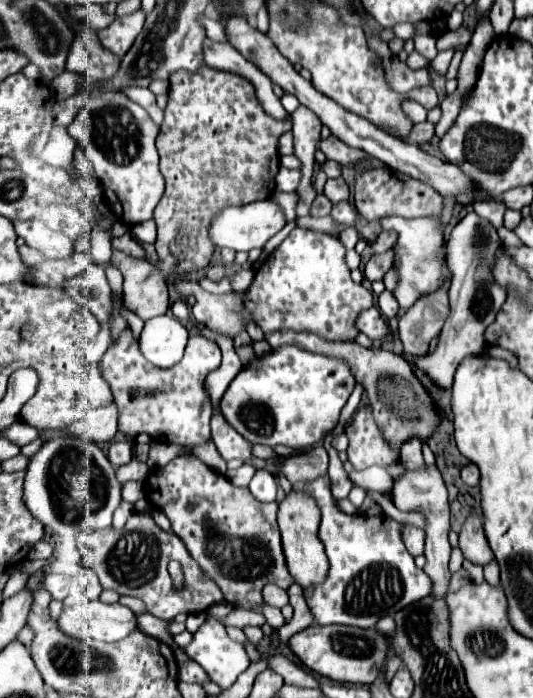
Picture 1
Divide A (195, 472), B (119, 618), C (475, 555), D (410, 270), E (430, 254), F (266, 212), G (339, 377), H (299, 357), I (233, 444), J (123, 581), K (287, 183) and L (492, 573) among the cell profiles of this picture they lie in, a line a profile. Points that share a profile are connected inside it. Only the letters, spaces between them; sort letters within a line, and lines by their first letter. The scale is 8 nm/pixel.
A
B
C
D E
F
G H
I
J
K
L

